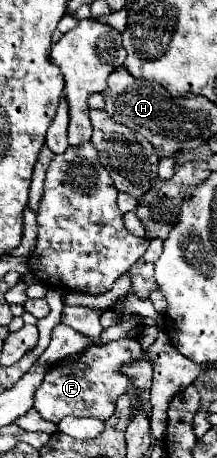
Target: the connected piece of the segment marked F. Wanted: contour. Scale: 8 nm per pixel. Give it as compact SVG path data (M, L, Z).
M116 340L102 346L92 346L82 354L68 356L58 364L50 366L42 386L34 396L34 408L48 422L58 422L64 416L94 416L108 420L114 412L116 400L126 392L130 380L120 374L124 362L132 362L142 354L138 340Z

